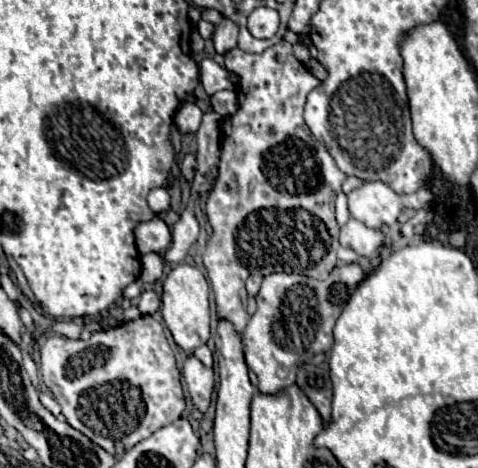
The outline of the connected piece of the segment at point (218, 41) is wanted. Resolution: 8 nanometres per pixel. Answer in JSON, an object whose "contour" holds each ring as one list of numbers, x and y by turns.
{"contour":[[223,17,223,21,215,27,215,33,213,33,215,51,217,53,227,53,229,49,233,49,237,45,237,35,239,35,237,23,227,19,227,17]]}

